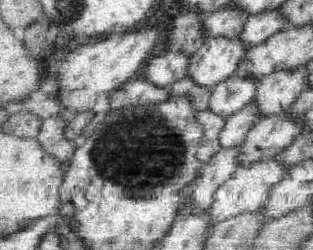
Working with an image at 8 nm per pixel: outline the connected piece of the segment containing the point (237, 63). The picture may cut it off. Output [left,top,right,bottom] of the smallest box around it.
[188,36,250,88]

